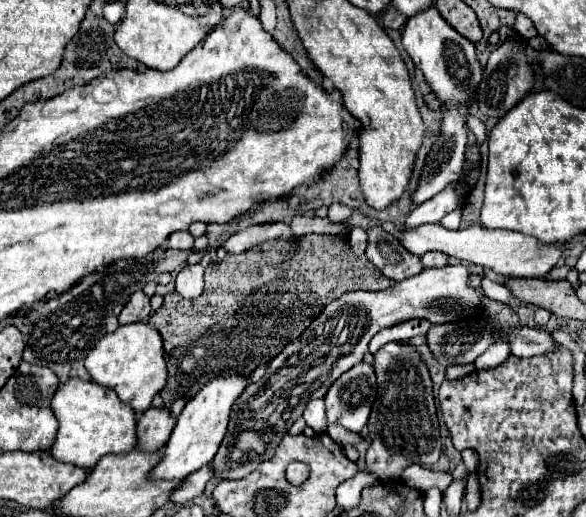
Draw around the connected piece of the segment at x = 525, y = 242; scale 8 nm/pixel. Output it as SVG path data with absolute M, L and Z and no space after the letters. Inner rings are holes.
M428 224L428 226L416 226L414 230L402 228L398 234L398 240L402 246L406 246L408 252L422 256L426 252L438 250L448 256L454 256L458 260L466 260L470 264L482 266L486 270L494 270L496 274L504 278L544 278L560 260L562 252L566 250L568 242L554 242L554 244L542 244L536 238L510 232L510 230L490 230L484 226L468 226L462 230L448 230L442 224Z

